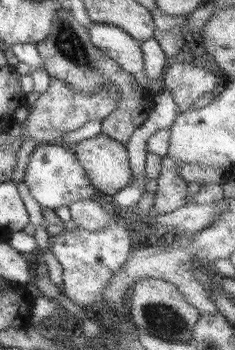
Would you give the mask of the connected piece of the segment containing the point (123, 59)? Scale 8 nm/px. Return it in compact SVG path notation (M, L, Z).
M100 22L90 23L87 30L94 46L102 49L122 69L134 75L138 84L152 96L159 95L159 91L165 88L164 78L155 83L146 76L141 44L135 36L124 32L122 28L118 28L114 24Z

